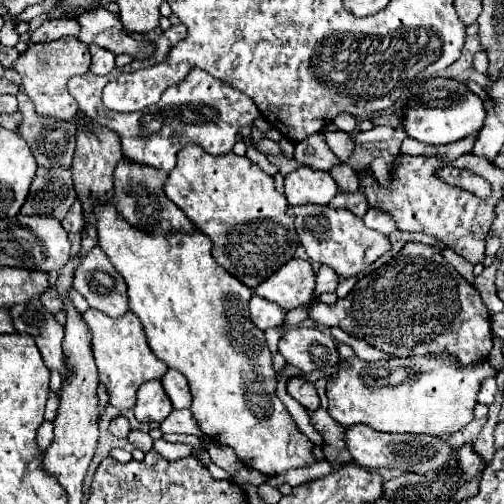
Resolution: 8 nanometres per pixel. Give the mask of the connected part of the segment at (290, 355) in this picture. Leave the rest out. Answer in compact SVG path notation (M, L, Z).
M293 326L285 330L279 340L279 352L285 356L287 364L307 374L313 370L331 368L339 362L335 340L319 328Z

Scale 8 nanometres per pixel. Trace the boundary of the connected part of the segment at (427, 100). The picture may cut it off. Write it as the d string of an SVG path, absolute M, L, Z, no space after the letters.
M433 78L419 86L417 92L405 94L403 104L403 130L409 138L423 144L451 144L473 132L479 132L485 122L485 106L463 82L451 78Z

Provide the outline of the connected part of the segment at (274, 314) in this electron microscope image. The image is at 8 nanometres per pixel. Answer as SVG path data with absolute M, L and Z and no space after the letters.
M257 294L251 300L251 318L253 318L253 322L257 322L257 328L261 328L261 330L283 326L285 314L287 314L285 308L281 308L279 304L273 304Z

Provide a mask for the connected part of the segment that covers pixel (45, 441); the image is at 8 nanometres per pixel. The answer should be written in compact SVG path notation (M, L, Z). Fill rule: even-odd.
M43 422L37 432L37 448L43 452L53 440L53 422Z

